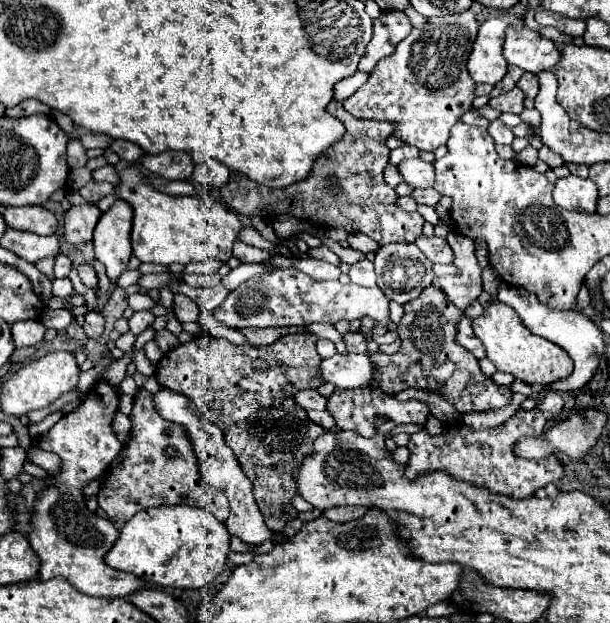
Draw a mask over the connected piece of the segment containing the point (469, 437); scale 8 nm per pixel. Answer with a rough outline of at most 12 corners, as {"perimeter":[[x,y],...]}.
{"perimeter":[[549,393],[495,429],[413,433],[407,479],[445,471],[495,495],[533,497],[565,469],[515,455],[563,409]]}

